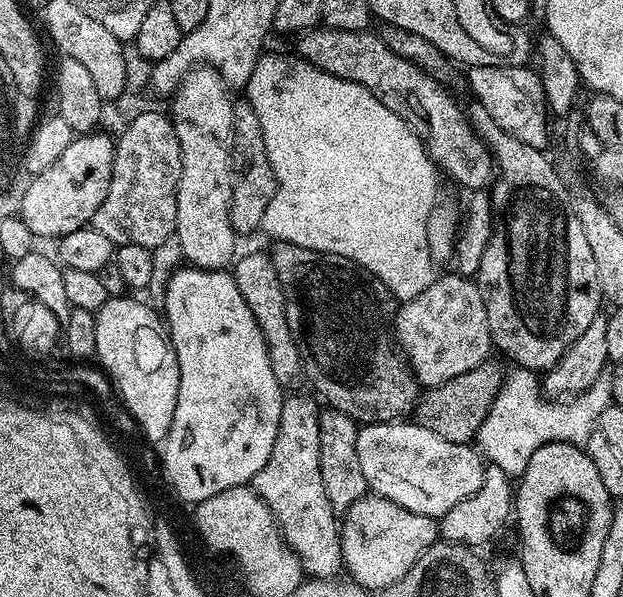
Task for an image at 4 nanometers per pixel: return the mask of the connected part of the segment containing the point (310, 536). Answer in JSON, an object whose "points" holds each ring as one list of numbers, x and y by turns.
{"points":[[288,396,283,403,281,423,277,427,277,439,273,443,273,451,269,451,269,459,265,459,265,467,257,471,253,487,263,502,275,512,275,522,287,540,287,546,297,555,304,574,311,579,335,579,344,568,341,551,340,522,329,503,329,495,325,495,325,483,321,483,321,439,319,438,320,406,315,406,307,397]]}

